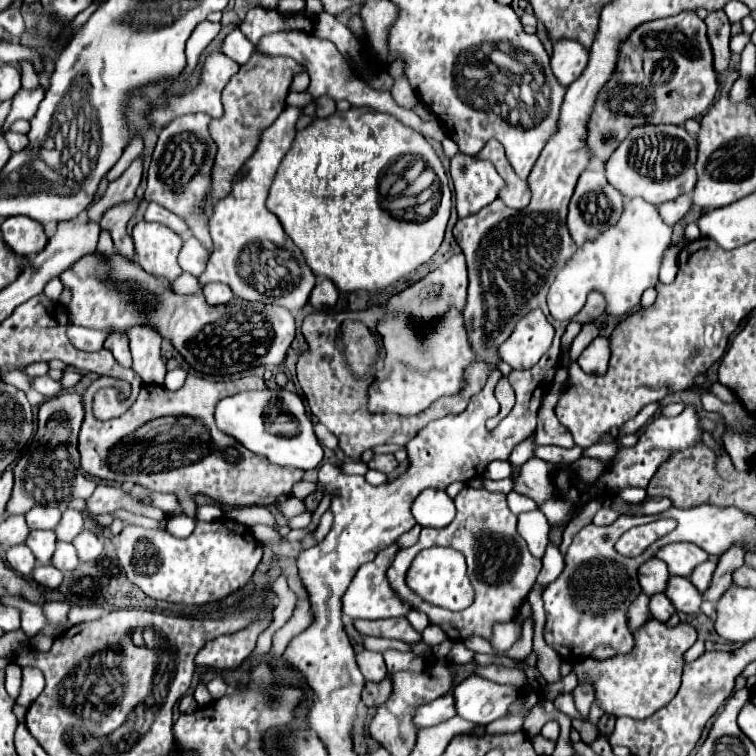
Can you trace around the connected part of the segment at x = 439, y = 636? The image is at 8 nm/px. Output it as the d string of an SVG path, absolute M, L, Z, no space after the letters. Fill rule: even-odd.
M428 625L420 635L422 635L422 641L424 641L426 645L430 645L430 647L440 645L440 643L446 639L444 631L442 631L440 627L436 627L436 625Z

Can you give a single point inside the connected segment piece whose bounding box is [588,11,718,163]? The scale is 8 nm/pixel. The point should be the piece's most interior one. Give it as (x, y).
(665, 73)

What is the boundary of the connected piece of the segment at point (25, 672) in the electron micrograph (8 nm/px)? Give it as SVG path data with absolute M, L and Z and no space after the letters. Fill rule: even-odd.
M30 665L22 667L22 684L20 697L16 699L16 703L28 707L44 689L44 675L40 669L34 669Z

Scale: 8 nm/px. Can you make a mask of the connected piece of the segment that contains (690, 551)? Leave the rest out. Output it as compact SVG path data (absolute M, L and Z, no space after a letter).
M672 543L658 549L656 557L668 565L670 575L688 577L696 565L708 559L708 553L704 553L704 549L692 543Z

